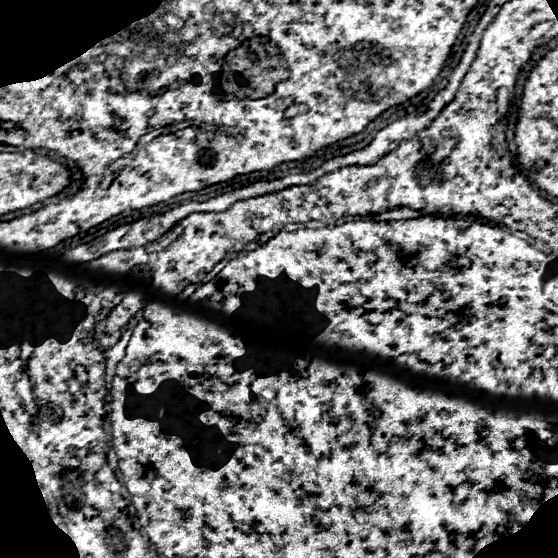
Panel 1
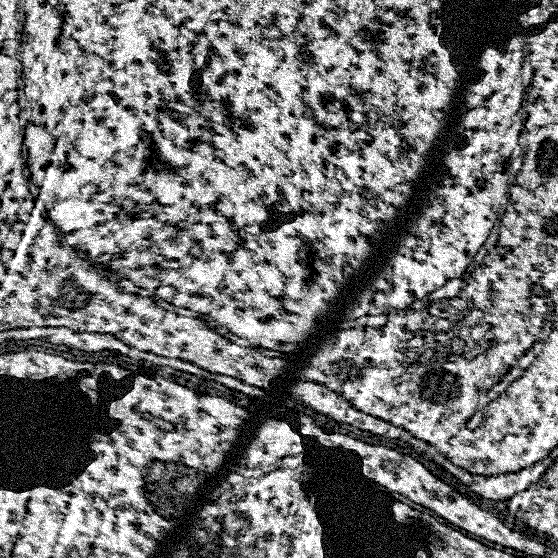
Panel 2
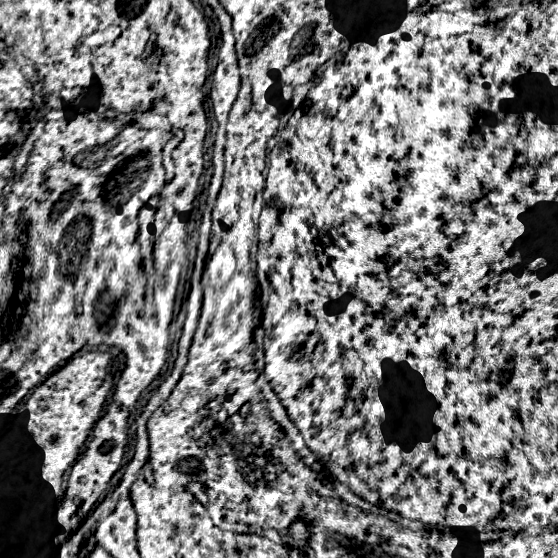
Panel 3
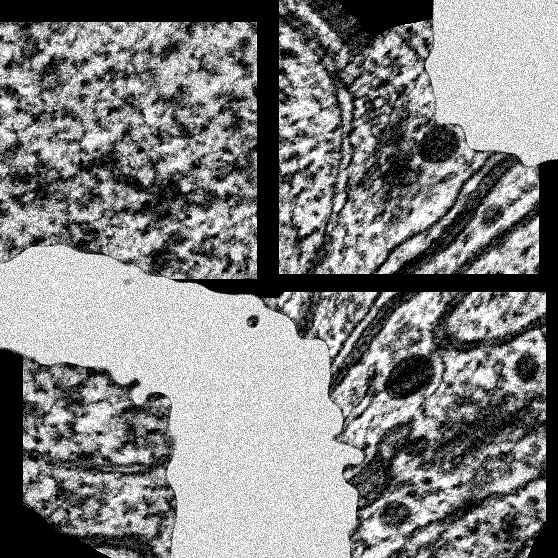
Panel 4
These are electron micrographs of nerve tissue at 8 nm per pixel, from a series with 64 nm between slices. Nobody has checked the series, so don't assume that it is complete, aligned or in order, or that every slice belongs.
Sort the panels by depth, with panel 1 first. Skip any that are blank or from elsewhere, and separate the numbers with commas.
1, 2, 4, 3

